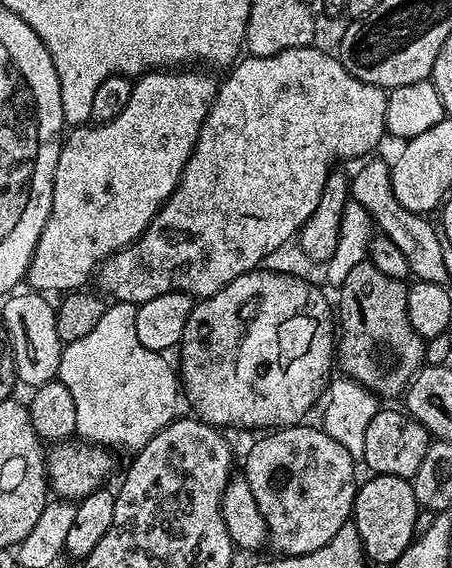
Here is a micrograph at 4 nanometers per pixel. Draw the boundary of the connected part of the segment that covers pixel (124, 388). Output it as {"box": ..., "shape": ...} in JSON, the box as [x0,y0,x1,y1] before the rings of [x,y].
{"box":[57,302,180,450],"shape":[[[132,302],[111,303],[92,331],[81,340],[67,343],[62,350],[57,379],[64,384],[75,401],[77,428],[75,433],[93,445],[107,448],[122,446],[137,450],[143,447],[179,413],[180,382],[163,353],[146,346],[140,335],[140,310]]]}

